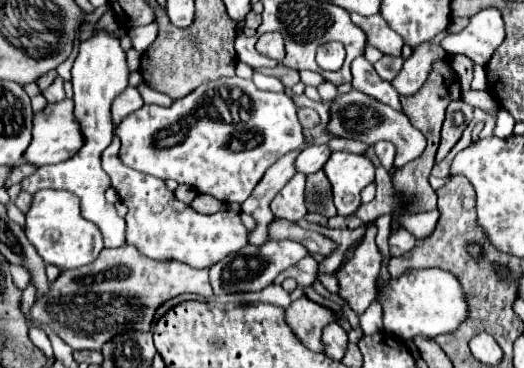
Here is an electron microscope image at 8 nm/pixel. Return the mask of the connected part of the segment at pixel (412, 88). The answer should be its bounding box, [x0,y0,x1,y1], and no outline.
[392,43,450,97]

